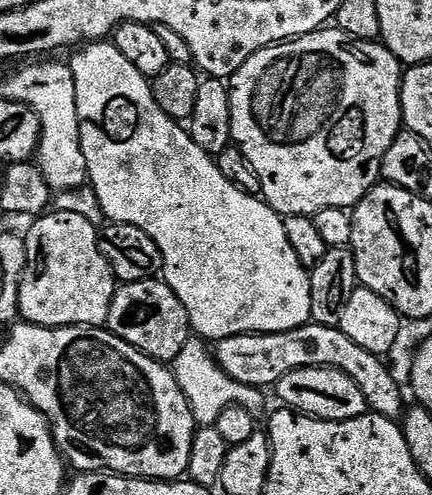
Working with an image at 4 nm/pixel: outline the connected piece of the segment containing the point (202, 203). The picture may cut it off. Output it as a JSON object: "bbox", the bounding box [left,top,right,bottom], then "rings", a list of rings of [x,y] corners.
{"bbox":[68,41,312,341],"rings":[[[99,41],[83,46],[81,49],[73,52],[74,60],[69,60],[68,66],[72,77],[76,81],[76,113],[78,114],[78,144],[82,147],[84,153],[84,161],[86,162],[86,173],[88,176],[89,186],[94,186],[92,192],[93,198],[100,201],[102,206],[102,214],[109,222],[112,223],[131,223],[136,225],[136,229],[144,229],[144,233],[148,233],[148,237],[152,237],[152,241],[156,241],[156,245],[162,254],[162,270],[165,283],[172,289],[172,293],[176,293],[176,297],[180,297],[180,301],[184,305],[184,309],[188,309],[188,317],[190,318],[190,329],[195,336],[201,337],[206,341],[217,341],[219,339],[227,339],[228,337],[236,337],[237,335],[271,335],[272,333],[280,333],[281,331],[291,331],[297,327],[303,327],[305,323],[311,322],[310,310],[312,309],[312,293],[310,292],[310,271],[300,261],[300,257],[296,257],[296,249],[292,249],[292,244],[288,242],[288,233],[284,233],[283,216],[276,214],[259,196],[249,195],[240,190],[236,185],[232,185],[232,181],[228,181],[228,177],[224,177],[224,173],[220,173],[215,156],[210,155],[204,149],[200,149],[200,145],[196,145],[196,141],[192,141],[189,130],[179,120],[168,117],[168,113],[164,113],[164,109],[160,109],[160,105],[156,105],[156,97],[151,80],[140,73],[140,69],[136,69],[136,65],[132,65],[132,61],[128,61],[128,57],[124,57],[124,53],[120,53],[120,49],[116,49],[113,42]]]}

